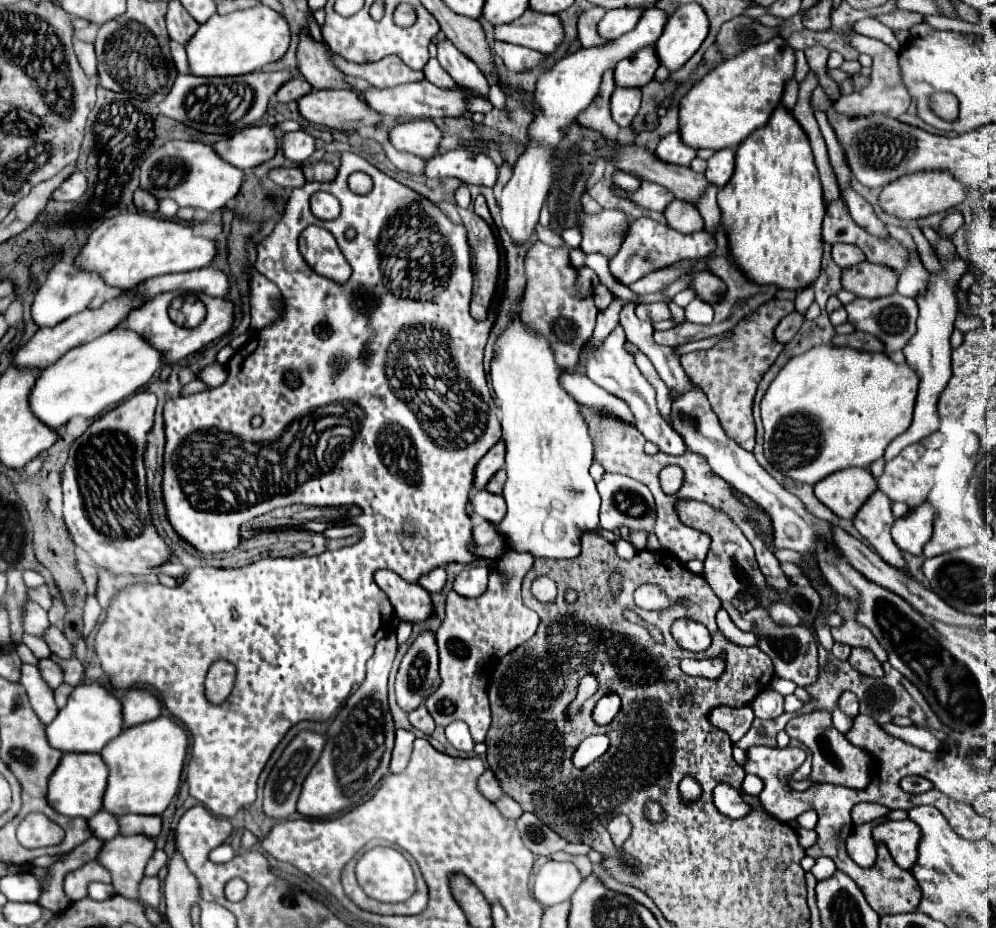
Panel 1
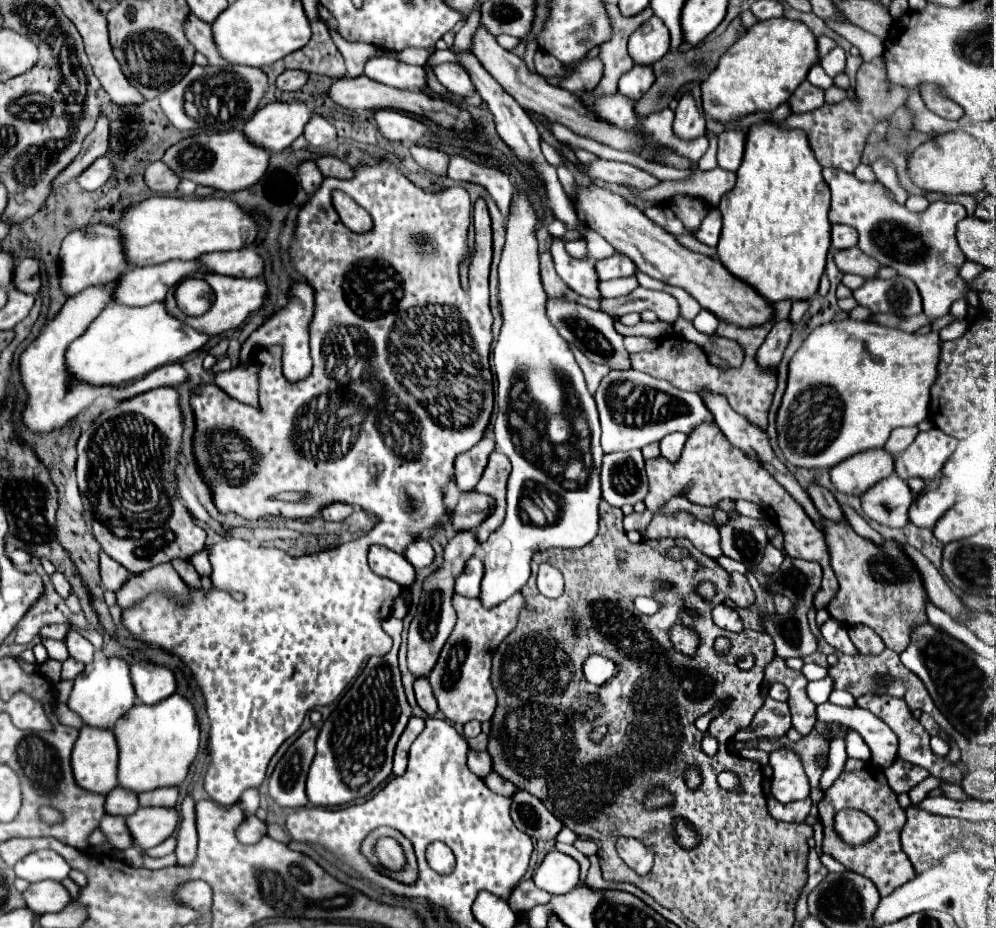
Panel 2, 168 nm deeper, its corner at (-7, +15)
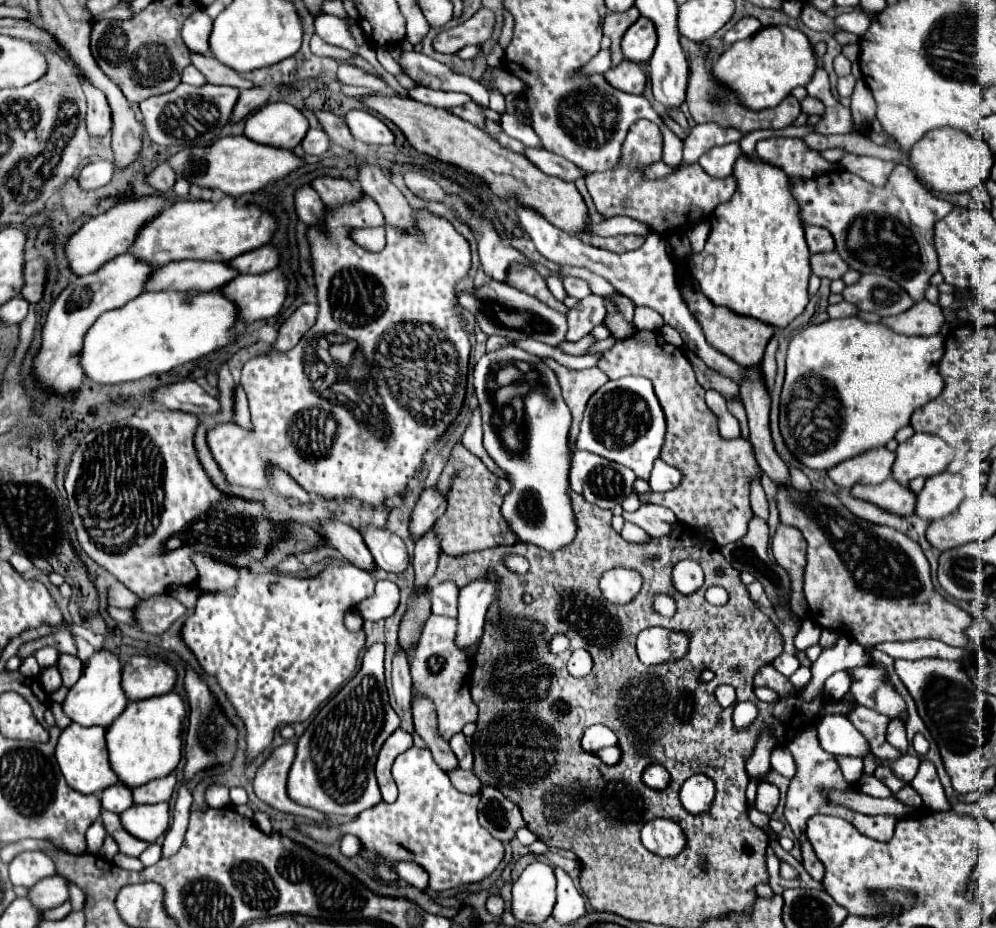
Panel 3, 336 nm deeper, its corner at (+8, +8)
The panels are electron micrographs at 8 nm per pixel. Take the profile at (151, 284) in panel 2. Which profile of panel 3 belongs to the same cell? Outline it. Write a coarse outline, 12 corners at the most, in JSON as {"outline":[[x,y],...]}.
{"outline":[[229,263],[157,267],[147,291],[213,291],[239,275]]}

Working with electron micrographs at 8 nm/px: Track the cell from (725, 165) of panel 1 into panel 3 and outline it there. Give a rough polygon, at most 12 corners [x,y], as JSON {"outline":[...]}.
{"outline":[[739,143],[715,147],[699,159],[711,177],[725,179],[741,155]]}

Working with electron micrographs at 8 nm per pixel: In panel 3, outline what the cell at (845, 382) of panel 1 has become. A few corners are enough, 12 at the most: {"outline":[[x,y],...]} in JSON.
{"outline":[[799,331],[779,427],[811,469],[883,447],[943,391],[943,335]]}

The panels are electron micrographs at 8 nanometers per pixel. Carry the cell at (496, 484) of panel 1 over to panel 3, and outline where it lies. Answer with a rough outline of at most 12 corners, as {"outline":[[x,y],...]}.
{"outline":[[457,443],[437,479],[445,555],[515,545],[509,481]]}

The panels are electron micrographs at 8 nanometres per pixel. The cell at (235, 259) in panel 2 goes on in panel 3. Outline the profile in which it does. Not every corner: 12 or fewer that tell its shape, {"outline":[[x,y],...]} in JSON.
{"outline":[[273,245],[247,251],[229,265],[239,273],[267,273],[281,261]]}

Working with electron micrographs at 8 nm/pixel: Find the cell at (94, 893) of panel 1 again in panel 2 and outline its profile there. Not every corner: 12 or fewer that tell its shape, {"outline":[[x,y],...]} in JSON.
{"outline":[[38,850],[14,866],[18,878],[62,882],[70,864],[52,850]]}

